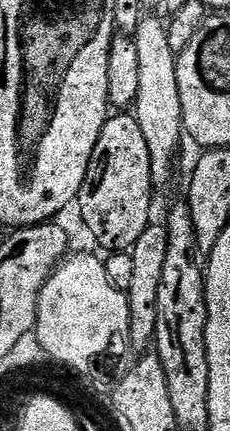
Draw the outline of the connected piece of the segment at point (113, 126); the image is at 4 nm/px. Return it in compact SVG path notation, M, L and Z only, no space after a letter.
M115 113L107 118L100 140L92 148L92 160L88 160L88 172L76 199L82 222L106 252L129 251L152 224L150 201L154 193L152 161L140 124L133 113Z

